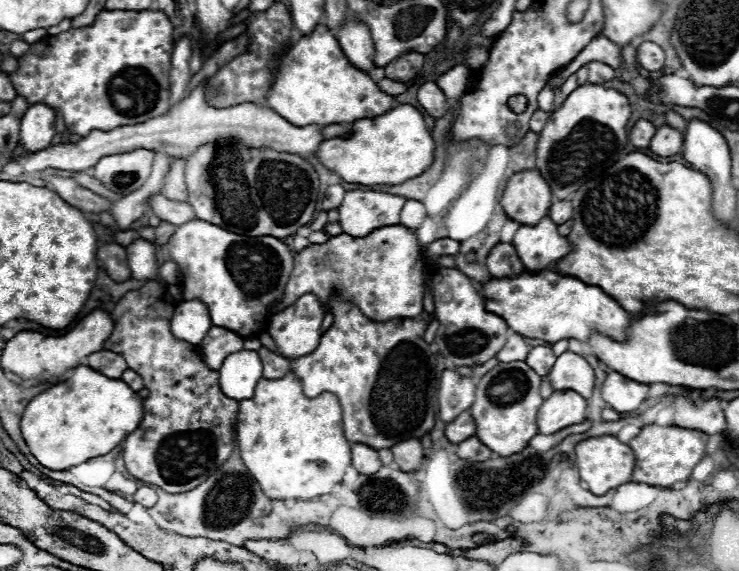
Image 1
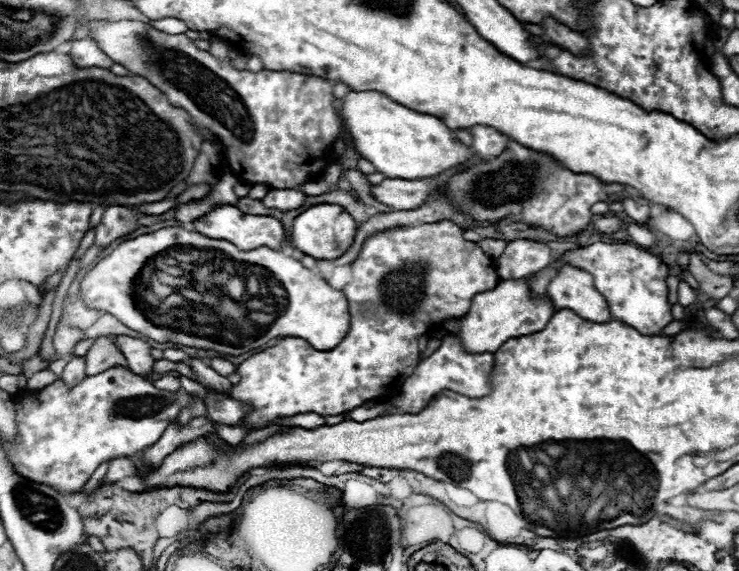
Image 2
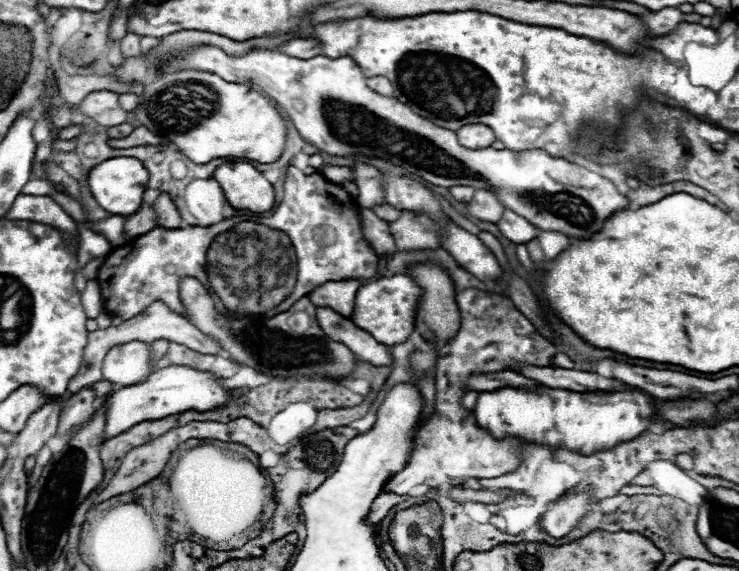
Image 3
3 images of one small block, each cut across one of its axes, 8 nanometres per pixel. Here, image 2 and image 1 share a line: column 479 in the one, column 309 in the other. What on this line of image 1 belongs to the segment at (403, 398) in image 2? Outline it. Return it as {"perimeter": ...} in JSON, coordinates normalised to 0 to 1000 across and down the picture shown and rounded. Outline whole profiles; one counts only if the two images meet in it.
{"perimeter":[[[449,518],[444,536],[452,550],[452,567],[436,585],[430,609],[403,630],[392,630],[392,648],[409,669],[411,690],[425,697],[436,687],[449,687],[457,694],[463,711],[465,760],[474,774],[490,774],[514,788],[530,785],[536,774],[549,767],[568,767],[579,760],[587,746],[587,715],[579,711],[576,701],[576,669],[587,627],[571,592],[576,567],[566,560],[528,560],[512,567],[498,560],[482,539],[482,532],[457,518]]]}

